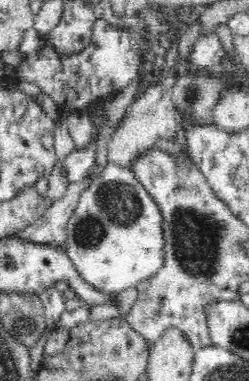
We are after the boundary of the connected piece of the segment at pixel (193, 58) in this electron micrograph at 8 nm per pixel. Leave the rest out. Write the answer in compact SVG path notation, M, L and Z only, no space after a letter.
M217 32L199 34L189 53L188 62L193 68L210 69L221 67L226 51Z

